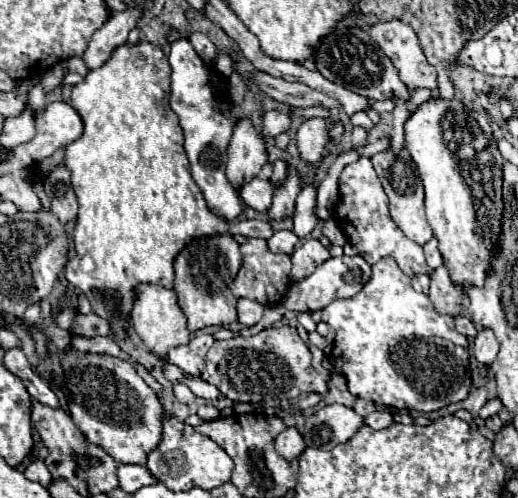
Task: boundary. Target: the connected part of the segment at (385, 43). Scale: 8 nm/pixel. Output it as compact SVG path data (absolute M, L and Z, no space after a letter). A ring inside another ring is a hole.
M393 19L389 23L375 23L371 25L369 35L393 61L401 81L409 89L437 87L437 69L427 63L419 47L419 39L409 25L401 23L399 19Z

